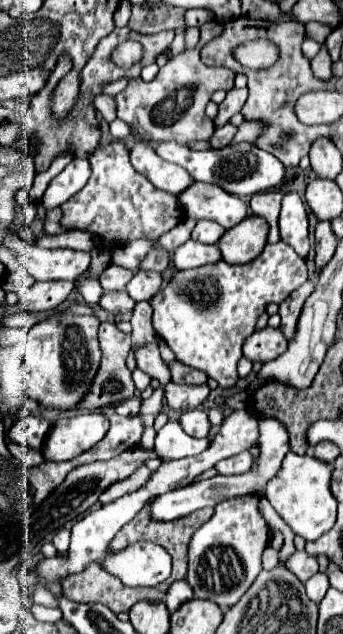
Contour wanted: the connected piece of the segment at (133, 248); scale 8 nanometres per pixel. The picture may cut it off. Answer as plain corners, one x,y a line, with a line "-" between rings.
130,241
122,249
120,265
130,271
138,271
138,261
142,261
142,255
146,255
148,251
150,251
150,241

